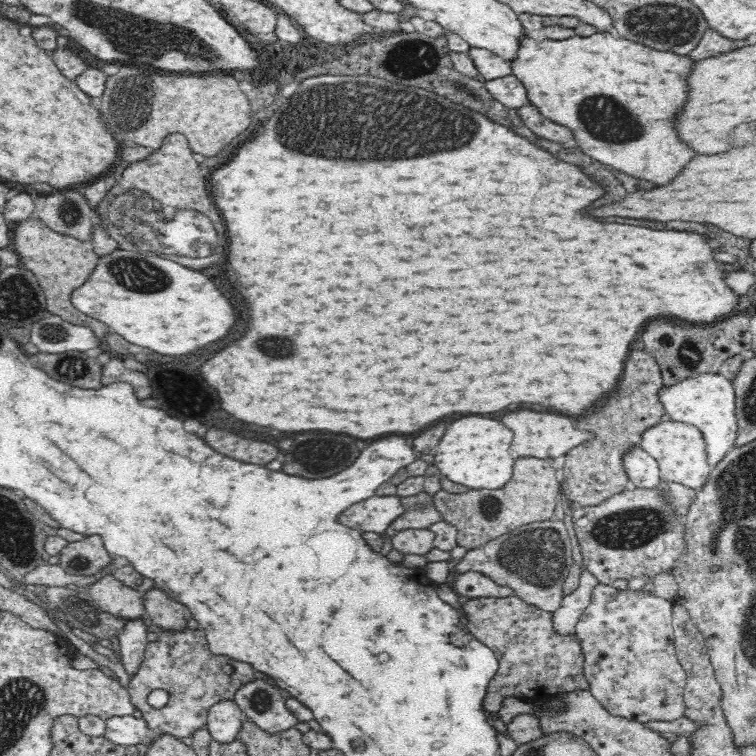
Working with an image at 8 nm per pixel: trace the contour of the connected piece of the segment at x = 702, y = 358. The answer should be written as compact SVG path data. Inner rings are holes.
M751 312L732 314L711 325L674 324L668 320L654 320L642 334L644 348L656 358L664 387L699 374L718 372L725 360L739 355L752 346Z

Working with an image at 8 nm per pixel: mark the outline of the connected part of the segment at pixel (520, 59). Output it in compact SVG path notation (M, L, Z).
M596 31L590 36L581 37L573 34L566 40L550 40L550 39L536 39L533 35L524 37L521 40L520 48L517 57L511 62L513 75L518 77L518 80L522 81L522 84L527 88L527 97L530 103L537 106L537 109L550 120L561 124L564 127L570 128L574 137L576 137L576 143L586 155L592 156L594 160L602 162L602 164L610 164L614 166L616 170L620 172L626 172L634 178L642 178L642 180L650 180L650 182L656 182L656 184L668 184L672 182L684 168L686 164L696 156L696 152L692 148L688 148L682 138L678 136L678 130L676 130L676 114L680 114L680 110L686 106L688 102L688 76L694 68L694 60L686 58L686 55L678 52L666 52L665 50L656 50L638 44L636 41L628 40L617 36L614 32L601 33Z

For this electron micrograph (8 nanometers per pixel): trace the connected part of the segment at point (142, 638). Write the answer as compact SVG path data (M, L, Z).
M128 620L126 628L120 631L120 660L130 680L140 672L148 643L147 627L143 620Z

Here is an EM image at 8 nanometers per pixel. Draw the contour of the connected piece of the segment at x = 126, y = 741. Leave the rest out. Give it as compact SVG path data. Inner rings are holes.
M133 715L112 717L106 721L106 728L105 737L124 747L137 744L152 746L158 737L143 718L135 718Z

